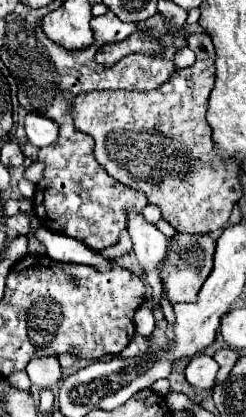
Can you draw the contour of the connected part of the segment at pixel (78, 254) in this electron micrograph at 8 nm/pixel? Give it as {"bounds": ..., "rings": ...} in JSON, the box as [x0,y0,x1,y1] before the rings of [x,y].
{"bounds":[36,227,116,271],"rings":[[[40,227],[36,231],[36,237],[46,245],[46,253],[48,253],[50,259],[66,261],[66,263],[88,263],[88,265],[96,267],[98,271],[108,271],[108,269],[116,267],[114,261],[104,259],[102,255],[92,251],[84,243],[82,245],[76,243],[76,239],[70,239],[70,237],[46,231],[44,227]]]}

